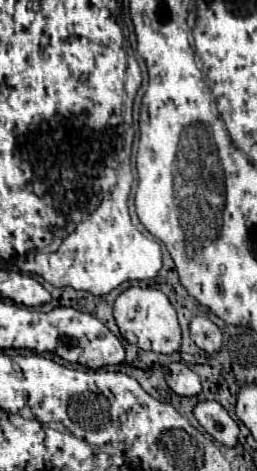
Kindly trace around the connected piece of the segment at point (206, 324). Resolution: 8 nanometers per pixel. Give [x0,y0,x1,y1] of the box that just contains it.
[189,317,223,353]

